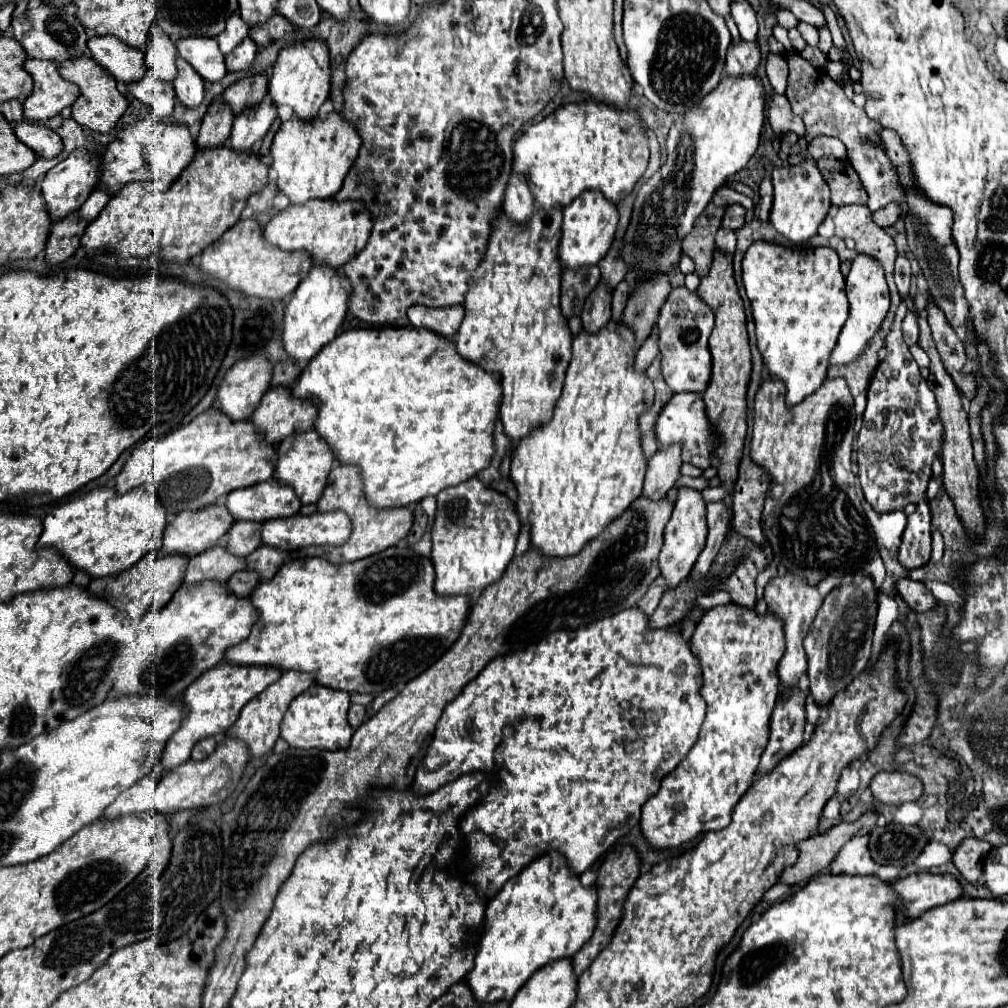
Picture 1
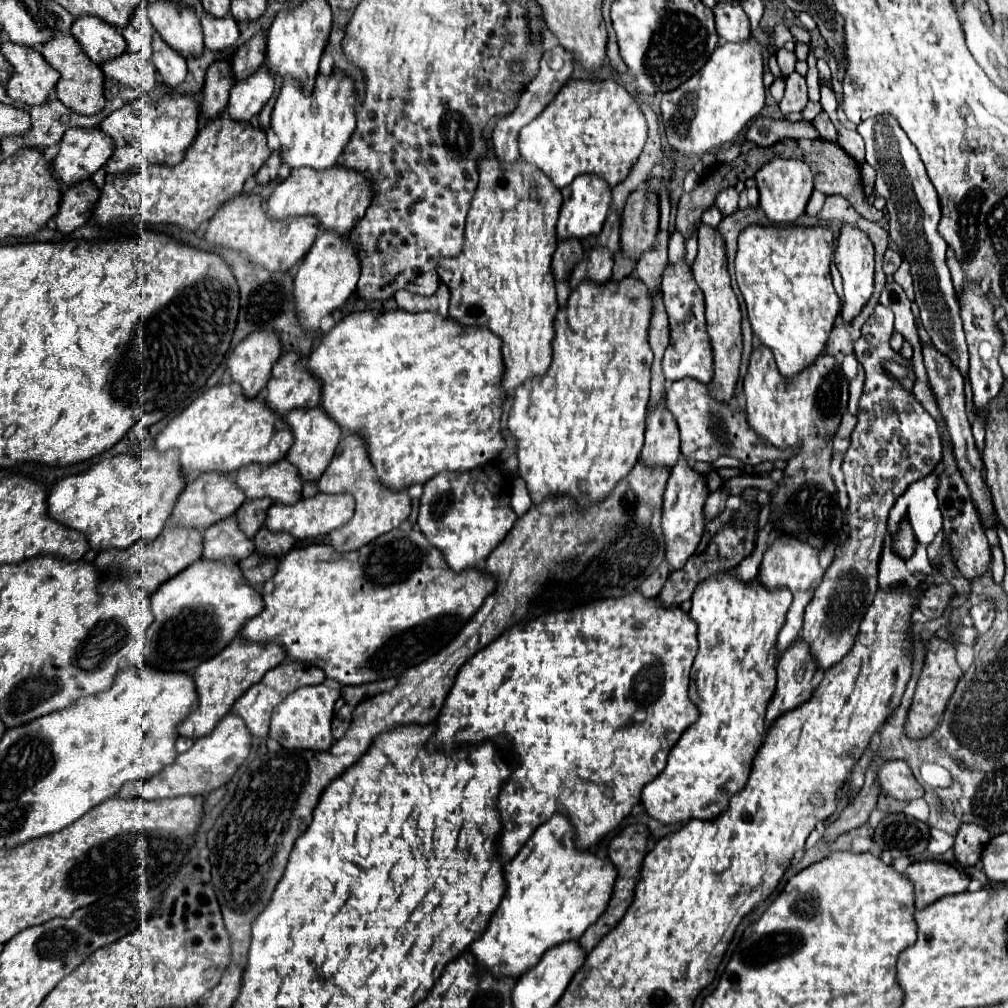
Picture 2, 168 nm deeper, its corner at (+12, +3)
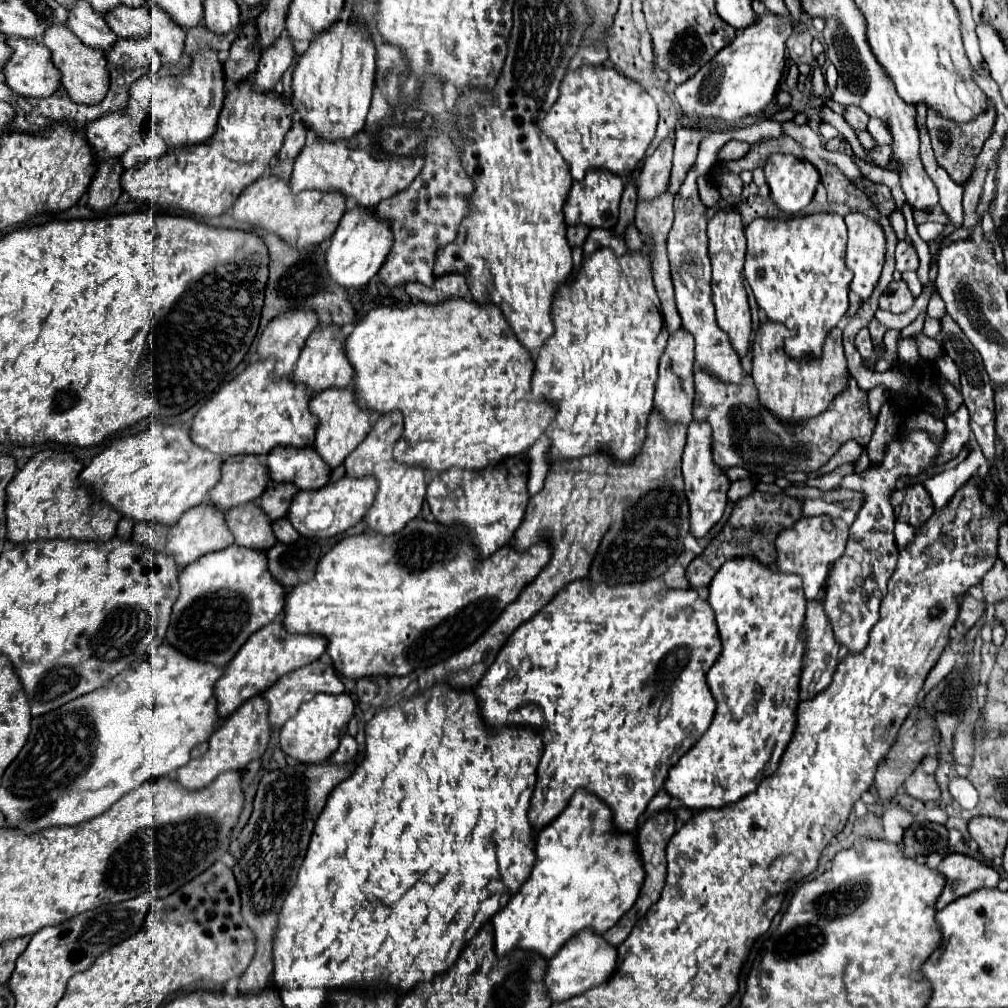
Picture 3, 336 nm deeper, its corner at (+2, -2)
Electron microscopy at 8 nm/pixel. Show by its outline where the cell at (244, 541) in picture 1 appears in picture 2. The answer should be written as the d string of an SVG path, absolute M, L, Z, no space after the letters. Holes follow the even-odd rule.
M256 499L256 503L244 501L240 505L240 509L234 513L240 531L244 531L244 535L248 535L248 537L254 537L258 533L258 529L262 527L270 505L272 503L268 503L268 499Z

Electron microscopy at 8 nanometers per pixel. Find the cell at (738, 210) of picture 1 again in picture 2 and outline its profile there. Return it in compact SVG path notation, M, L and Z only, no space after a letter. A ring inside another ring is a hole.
M728 189L728 191L722 191L718 197L716 197L716 207L720 209L722 215L732 215L738 211L738 191L736 189Z

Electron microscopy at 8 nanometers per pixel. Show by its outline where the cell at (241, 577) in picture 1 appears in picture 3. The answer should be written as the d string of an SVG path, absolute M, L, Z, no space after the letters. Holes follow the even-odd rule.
M302 536L296 544L274 544L274 548L268 550L268 568L280 584L292 588L314 578L320 556L320 542Z

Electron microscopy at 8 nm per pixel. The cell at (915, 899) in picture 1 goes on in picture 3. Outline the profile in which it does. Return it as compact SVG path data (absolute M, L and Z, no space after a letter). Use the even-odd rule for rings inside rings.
M948 854L940 862L938 872L942 872L948 882L936 902L936 910L942 910L950 902L978 888L996 888L1000 882L1000 874L992 866L986 866L980 860L964 854Z

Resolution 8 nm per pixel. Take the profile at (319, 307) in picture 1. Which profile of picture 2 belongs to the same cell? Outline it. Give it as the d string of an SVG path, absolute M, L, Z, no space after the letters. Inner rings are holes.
M320 233L294 275L294 309L304 333L320 331L320 319L338 309L356 289L356 275L360 275L356 251L348 251L344 243L348 243L348 239L336 239L336 235Z

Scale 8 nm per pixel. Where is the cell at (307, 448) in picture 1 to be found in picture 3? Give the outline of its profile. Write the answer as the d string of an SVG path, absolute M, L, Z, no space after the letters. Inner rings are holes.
M348 384L346 388L328 388L326 392L318 392L310 402L310 410L320 418L314 446L318 454L326 460L326 464L330 464L330 468L340 466L344 458L366 438L372 428L372 410L362 410L358 406L354 396L354 384Z

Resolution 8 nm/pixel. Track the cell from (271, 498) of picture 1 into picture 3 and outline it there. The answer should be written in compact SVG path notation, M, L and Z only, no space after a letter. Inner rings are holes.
M274 448L268 454L272 482L292 482L300 490L318 490L330 482L332 470L312 448Z

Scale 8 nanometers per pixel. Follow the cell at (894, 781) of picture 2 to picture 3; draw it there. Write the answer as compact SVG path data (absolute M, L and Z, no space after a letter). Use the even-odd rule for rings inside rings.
M926 756L926 760L904 782L904 788L912 798L918 798L922 802L940 798L940 788L938 788L936 778L934 778L938 764L940 764L938 756Z

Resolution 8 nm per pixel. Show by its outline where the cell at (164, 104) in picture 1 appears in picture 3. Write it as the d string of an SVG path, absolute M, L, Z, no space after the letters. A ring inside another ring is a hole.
M144 36L142 40L122 40L118 38L116 44L110 48L110 52L106 52L106 58L112 66L118 68L148 68L152 72L160 70L160 56L158 50L154 48L152 40L148 36Z

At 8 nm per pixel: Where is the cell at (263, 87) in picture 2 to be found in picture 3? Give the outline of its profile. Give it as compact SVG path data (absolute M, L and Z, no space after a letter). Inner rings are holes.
M282 32L272 46L262 52L258 68L252 76L256 90L274 90L282 74L294 60L294 44L288 32Z

